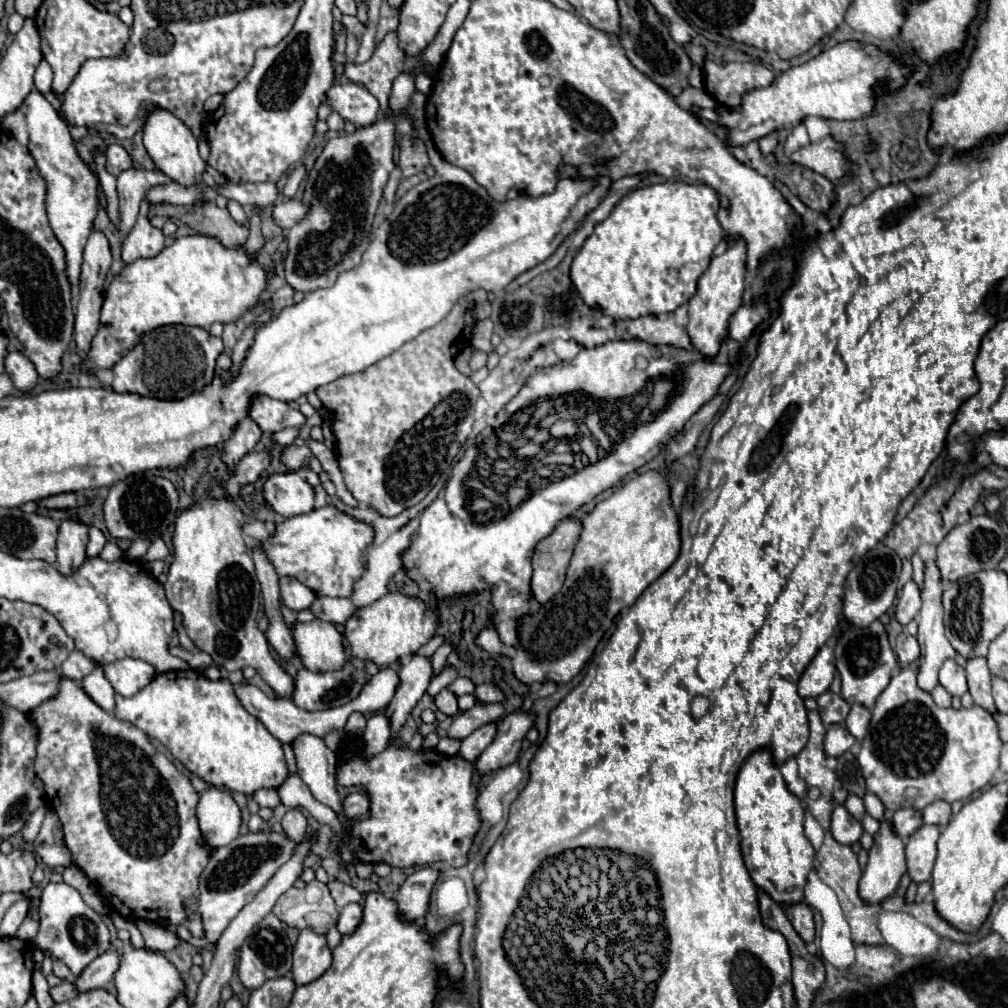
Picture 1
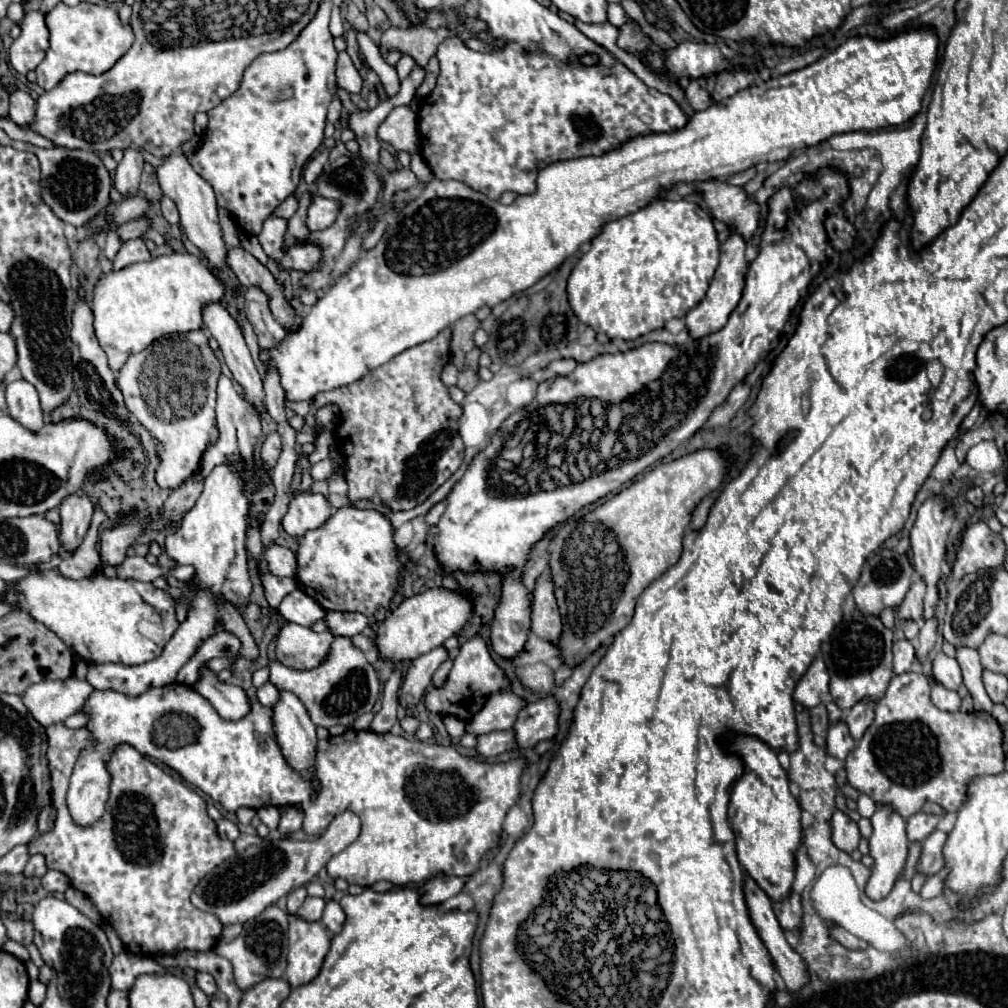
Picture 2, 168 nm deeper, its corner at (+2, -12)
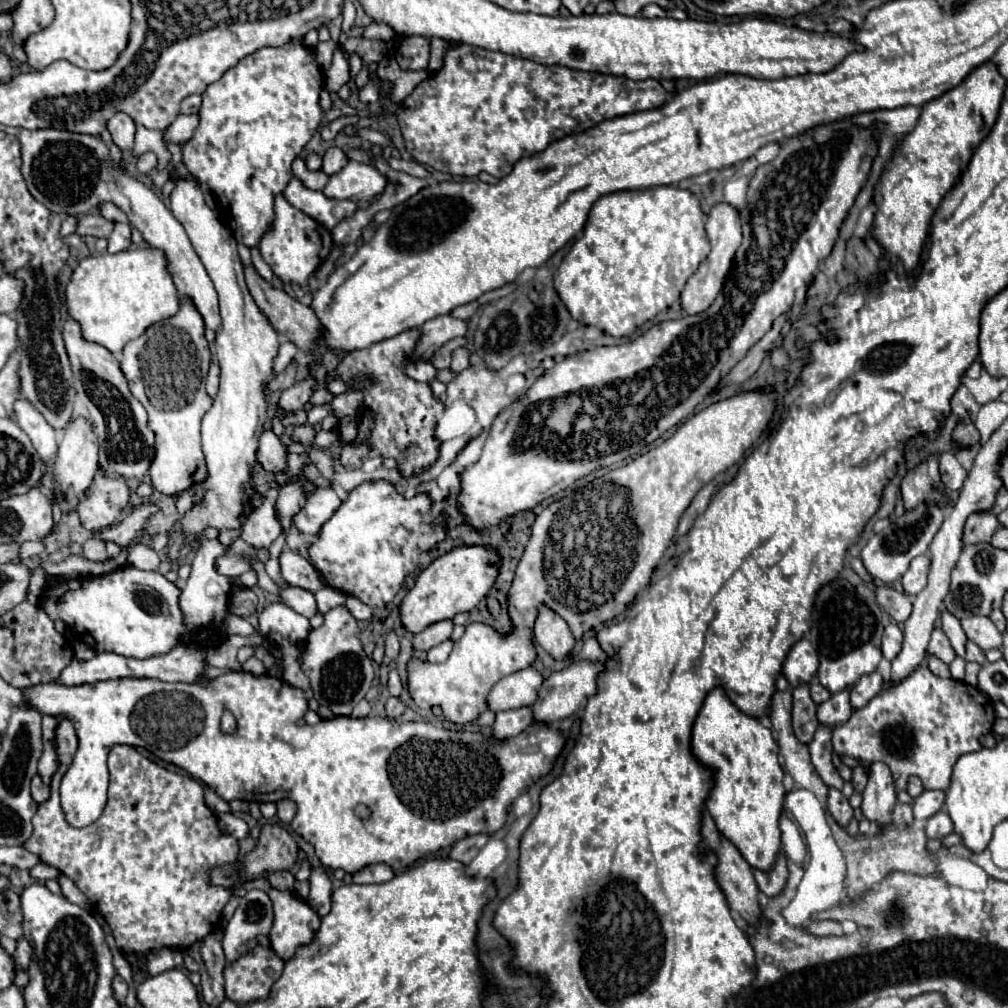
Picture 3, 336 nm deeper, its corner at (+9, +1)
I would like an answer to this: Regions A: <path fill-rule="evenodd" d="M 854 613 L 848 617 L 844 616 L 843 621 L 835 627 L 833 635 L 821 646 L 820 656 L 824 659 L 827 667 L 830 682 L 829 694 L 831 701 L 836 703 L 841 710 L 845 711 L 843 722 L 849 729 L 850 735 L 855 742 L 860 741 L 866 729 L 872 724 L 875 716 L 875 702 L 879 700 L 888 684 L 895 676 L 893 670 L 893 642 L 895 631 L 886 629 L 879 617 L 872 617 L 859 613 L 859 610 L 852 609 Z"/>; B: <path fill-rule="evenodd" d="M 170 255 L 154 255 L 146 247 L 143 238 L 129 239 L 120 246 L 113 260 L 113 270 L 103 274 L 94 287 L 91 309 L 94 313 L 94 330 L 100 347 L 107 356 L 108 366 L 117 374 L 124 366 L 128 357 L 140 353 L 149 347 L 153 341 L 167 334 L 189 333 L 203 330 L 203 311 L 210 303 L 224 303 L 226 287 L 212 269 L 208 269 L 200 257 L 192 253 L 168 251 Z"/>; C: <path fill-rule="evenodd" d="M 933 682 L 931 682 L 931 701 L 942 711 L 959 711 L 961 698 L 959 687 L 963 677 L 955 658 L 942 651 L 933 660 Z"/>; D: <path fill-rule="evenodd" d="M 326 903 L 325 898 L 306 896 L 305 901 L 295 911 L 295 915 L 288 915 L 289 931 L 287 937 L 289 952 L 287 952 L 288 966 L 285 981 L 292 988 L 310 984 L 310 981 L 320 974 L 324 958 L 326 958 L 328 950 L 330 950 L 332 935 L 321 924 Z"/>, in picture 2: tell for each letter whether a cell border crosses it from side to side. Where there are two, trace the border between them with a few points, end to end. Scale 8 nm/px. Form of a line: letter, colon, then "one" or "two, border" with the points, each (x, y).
A: two, border (874, 702), (871, 699), (864, 698), (845, 711)
B: two, border (154, 256), (148, 261), (133, 262), (121, 269), (113, 270)
C: two, border (933, 680), (941, 683), (947, 689), (957, 692)
D: two, border (294, 917), (300, 918), (303, 921), (318, 922), (320, 924)

